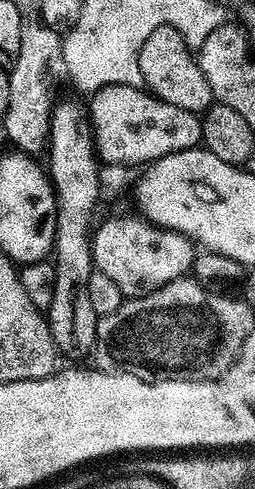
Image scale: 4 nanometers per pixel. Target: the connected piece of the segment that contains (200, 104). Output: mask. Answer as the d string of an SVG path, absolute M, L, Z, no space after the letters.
M163 24L150 30L150 38L142 42L136 61L143 87L159 100L170 102L170 106L182 106L182 110L202 114L214 102L210 82L206 82L206 74L202 74L199 59L174 26Z

